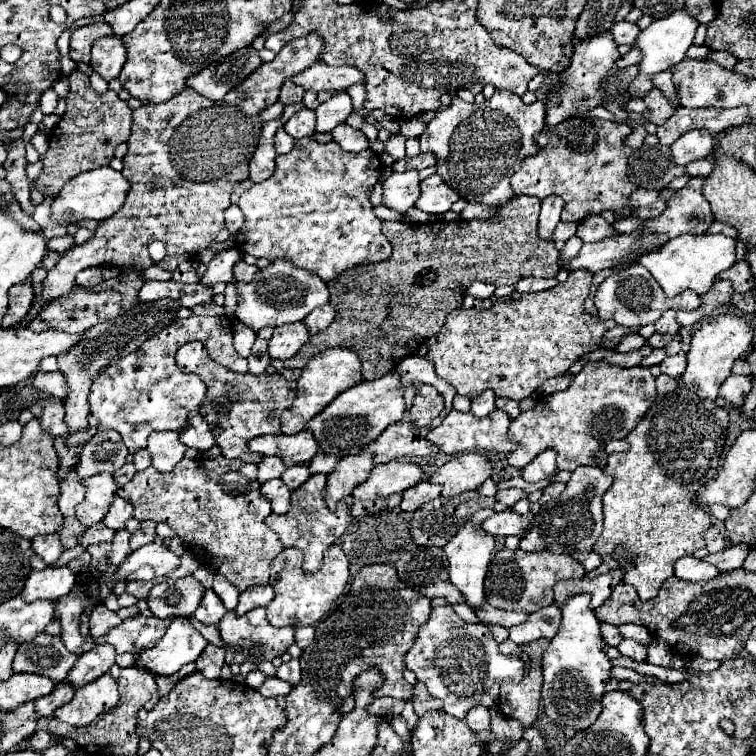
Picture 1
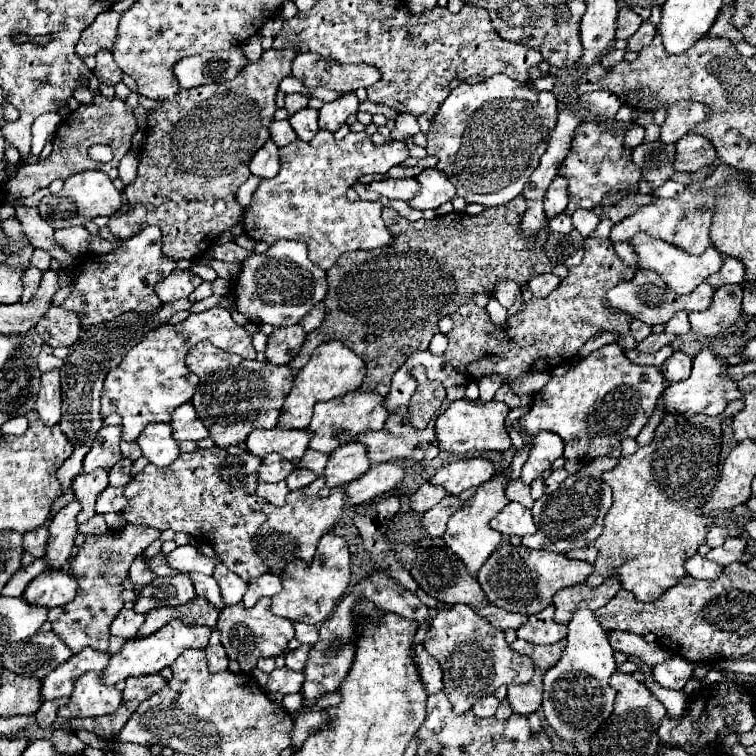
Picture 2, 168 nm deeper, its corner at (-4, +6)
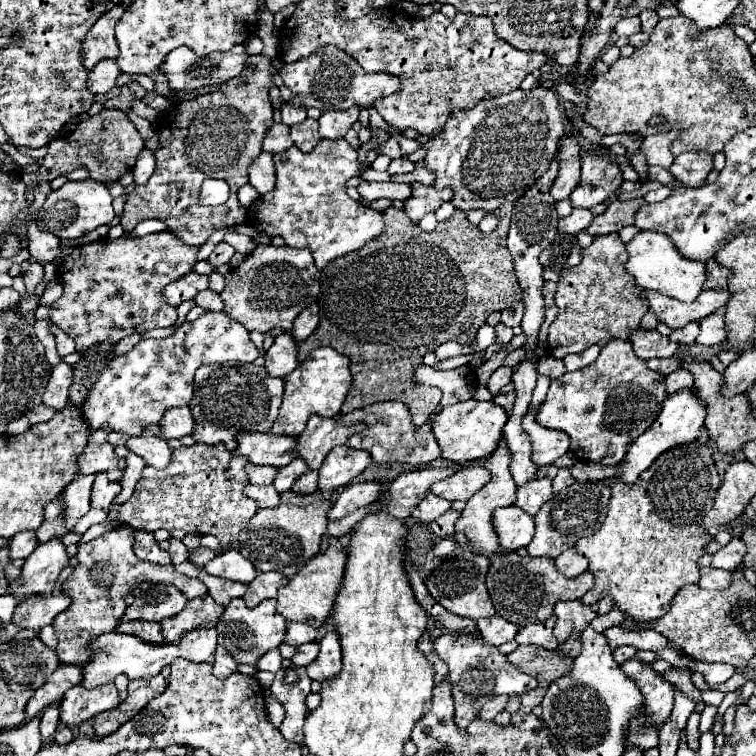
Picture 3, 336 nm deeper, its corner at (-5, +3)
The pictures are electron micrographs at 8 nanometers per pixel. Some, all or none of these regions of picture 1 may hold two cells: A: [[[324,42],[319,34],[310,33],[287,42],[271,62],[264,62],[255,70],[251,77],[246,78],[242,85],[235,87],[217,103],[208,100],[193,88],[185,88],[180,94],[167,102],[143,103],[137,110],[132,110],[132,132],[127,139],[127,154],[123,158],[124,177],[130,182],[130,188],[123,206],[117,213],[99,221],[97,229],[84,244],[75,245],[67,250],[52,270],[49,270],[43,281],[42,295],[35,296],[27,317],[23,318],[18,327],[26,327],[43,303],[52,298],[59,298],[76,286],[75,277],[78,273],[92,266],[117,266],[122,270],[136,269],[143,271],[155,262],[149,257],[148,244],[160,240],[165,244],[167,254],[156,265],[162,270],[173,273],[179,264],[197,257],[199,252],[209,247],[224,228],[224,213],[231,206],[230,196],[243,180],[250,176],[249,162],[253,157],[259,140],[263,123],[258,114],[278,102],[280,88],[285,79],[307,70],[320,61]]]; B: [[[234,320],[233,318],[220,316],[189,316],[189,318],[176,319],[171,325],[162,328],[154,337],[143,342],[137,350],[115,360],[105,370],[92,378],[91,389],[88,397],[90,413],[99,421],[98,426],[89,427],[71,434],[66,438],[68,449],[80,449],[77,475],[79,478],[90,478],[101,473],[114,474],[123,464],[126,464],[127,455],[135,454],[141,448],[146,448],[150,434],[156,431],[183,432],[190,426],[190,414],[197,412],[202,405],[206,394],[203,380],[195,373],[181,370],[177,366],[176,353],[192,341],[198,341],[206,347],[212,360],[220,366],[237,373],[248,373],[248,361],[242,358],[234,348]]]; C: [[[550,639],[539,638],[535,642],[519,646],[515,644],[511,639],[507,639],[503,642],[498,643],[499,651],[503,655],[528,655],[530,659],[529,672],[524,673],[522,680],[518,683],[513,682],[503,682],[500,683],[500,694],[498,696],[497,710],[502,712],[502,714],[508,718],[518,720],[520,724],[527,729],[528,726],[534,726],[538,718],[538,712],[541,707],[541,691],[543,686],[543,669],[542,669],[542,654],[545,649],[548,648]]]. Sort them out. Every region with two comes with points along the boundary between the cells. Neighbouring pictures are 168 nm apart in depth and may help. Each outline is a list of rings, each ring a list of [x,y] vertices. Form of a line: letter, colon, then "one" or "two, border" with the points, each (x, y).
A: one
B: two, border (79, 448), (95, 433), (109, 428), (113, 429), (120, 436), (125, 447), (130, 452)
C: one

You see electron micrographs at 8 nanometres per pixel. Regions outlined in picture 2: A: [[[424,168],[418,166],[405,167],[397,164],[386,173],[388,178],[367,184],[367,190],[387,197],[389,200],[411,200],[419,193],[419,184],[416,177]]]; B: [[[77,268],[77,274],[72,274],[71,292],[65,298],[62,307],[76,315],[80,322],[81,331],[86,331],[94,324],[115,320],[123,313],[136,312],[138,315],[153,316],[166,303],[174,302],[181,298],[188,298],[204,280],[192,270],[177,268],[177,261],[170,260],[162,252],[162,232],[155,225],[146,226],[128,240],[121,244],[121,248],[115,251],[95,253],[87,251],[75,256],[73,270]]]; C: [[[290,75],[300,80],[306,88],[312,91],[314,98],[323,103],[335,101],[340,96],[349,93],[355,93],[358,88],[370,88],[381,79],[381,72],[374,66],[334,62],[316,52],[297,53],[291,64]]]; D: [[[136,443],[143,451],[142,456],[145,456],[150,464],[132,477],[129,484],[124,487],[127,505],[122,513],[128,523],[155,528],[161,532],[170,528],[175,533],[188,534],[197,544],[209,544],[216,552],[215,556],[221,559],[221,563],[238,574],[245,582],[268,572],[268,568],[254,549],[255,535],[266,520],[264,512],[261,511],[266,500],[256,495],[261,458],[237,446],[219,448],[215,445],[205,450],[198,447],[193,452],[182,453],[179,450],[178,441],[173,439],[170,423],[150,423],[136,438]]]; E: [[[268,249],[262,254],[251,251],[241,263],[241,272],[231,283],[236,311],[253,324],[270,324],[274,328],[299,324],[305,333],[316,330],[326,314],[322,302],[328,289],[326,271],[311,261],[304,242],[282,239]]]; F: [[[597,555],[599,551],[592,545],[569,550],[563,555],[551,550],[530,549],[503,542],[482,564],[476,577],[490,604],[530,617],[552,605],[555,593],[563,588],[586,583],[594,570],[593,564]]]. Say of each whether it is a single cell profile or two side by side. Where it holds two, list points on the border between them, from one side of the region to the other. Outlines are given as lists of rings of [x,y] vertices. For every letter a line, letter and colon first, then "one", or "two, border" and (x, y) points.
A: two, border (388, 178), (396, 179), (406, 176), (413, 176), (415, 178)
B: two, border (176, 269), (171, 270), (153, 286), (156, 296), (163, 305)
C: two, border (311, 90), (316, 86), (321, 86), (333, 89), (340, 95)
D: two, border (182, 453), (168, 465), (160, 466), (150, 463)
E: two, border (321, 301), (309, 311), (299, 323)
F: two, border (563, 555), (570, 558), (583, 559), (592, 564)

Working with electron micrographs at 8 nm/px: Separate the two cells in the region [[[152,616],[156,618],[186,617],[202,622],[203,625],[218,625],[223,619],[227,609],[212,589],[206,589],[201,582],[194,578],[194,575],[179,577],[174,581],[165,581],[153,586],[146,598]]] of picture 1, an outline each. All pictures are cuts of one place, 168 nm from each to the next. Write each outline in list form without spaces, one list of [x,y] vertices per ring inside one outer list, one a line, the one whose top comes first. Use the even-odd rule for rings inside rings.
[[[190,575],[153,586],[146,601],[156,618],[192,618],[205,595],[206,586]]]
[[[206,589],[206,595],[203,597],[198,610],[193,613],[192,619],[202,622],[203,625],[218,625],[223,619],[227,609],[212,589]]]

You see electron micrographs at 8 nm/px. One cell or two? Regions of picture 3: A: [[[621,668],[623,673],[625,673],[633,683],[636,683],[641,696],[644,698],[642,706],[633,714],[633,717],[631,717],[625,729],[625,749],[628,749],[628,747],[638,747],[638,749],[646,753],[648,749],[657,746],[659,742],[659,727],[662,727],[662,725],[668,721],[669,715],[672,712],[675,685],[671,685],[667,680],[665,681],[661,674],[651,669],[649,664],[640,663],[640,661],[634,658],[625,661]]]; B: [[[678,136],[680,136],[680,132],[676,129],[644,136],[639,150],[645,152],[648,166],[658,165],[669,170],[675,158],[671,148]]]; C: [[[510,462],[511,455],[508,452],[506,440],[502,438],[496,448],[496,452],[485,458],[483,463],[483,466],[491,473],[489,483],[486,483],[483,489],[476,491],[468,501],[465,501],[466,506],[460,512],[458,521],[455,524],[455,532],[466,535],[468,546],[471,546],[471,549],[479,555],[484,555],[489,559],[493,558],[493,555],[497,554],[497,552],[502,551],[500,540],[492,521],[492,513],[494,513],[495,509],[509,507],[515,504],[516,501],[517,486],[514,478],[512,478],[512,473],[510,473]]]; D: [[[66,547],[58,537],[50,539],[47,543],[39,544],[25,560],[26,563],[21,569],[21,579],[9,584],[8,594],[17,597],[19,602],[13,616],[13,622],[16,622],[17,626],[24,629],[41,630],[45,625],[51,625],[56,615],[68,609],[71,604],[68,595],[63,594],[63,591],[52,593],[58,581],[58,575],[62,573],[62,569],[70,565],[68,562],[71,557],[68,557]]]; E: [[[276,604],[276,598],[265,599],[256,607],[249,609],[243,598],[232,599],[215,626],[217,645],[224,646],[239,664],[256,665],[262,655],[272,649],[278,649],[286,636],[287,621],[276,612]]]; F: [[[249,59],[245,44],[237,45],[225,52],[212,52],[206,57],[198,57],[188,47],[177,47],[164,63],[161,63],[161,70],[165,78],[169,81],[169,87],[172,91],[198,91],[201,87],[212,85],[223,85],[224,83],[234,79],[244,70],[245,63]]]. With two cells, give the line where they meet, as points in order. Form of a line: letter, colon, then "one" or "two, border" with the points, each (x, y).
A: one
B: one
C: one
D: two, border (52, 593), (32, 593), (26, 595), (19, 602)
E: one
F: one

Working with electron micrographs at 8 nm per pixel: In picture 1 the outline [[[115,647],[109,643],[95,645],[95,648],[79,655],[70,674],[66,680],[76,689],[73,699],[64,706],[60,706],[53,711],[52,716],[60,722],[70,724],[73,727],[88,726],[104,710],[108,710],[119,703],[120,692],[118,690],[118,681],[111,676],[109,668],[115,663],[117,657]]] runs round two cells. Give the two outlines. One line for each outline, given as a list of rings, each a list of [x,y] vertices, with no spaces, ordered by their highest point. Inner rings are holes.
[[[109,643],[95,645],[92,650],[79,655],[78,661],[75,662],[75,666],[66,678],[67,682],[73,685],[75,689],[93,682],[93,680],[109,672],[109,668],[116,664],[117,654],[115,647]]]
[[[109,672],[76,689],[73,699],[53,711],[52,716],[73,727],[88,726],[104,710],[119,703],[118,681]]]

